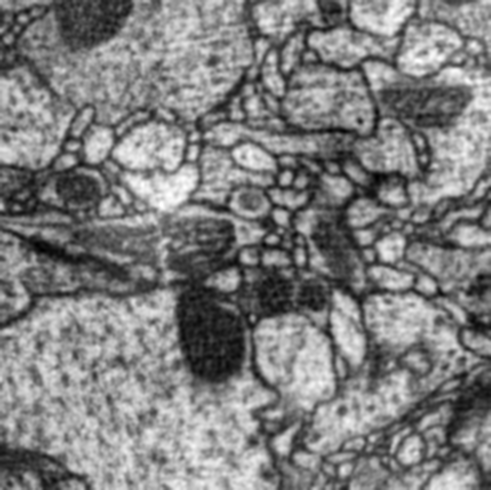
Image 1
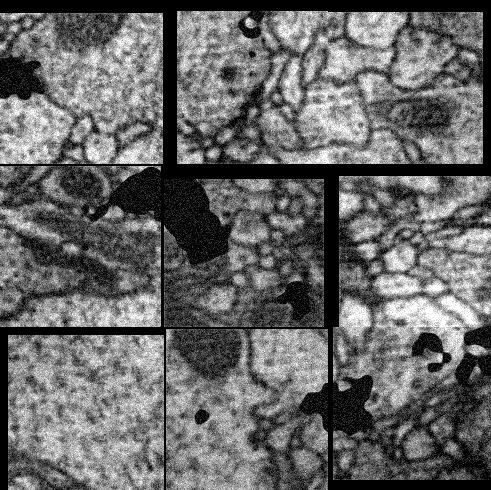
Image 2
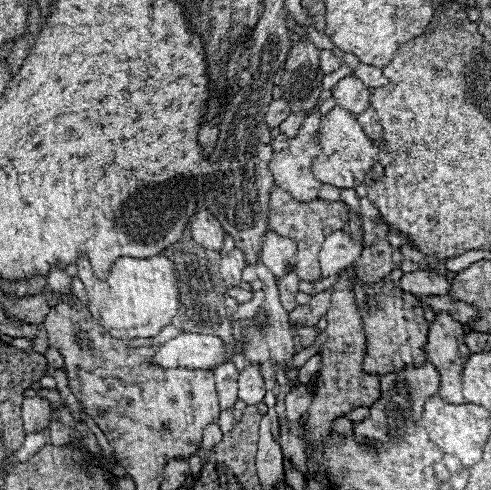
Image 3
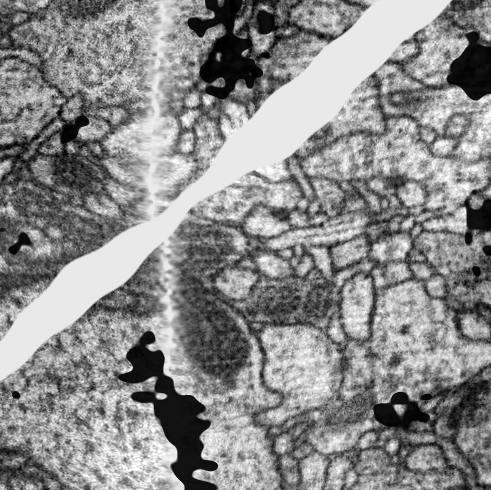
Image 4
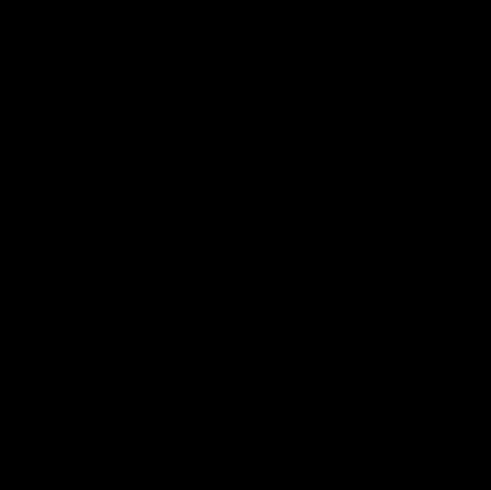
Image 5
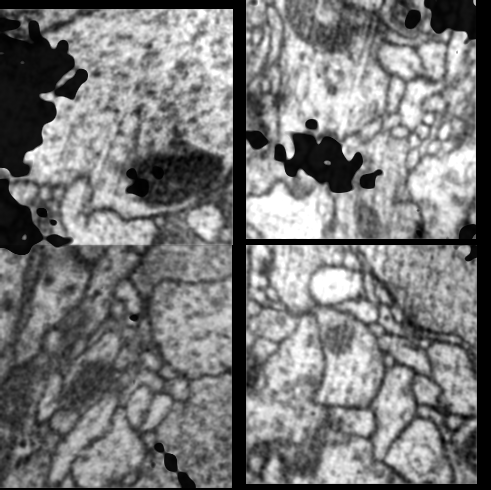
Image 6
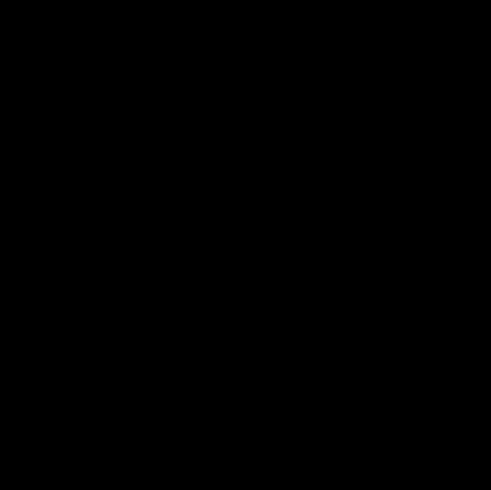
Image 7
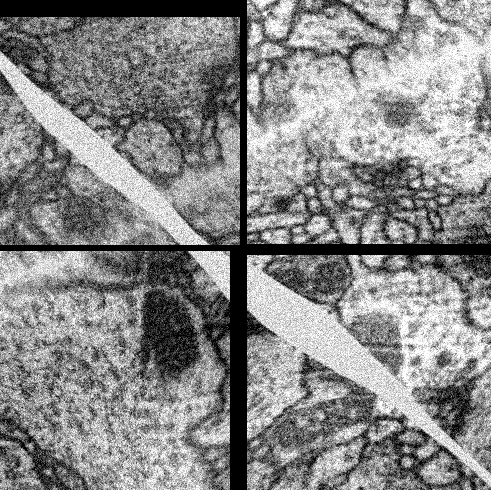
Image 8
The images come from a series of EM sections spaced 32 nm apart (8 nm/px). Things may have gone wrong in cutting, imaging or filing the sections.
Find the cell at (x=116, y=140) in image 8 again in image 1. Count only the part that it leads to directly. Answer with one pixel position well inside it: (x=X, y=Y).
(x=98, y=141)

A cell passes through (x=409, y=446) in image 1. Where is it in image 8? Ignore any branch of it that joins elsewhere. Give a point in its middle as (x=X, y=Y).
(x=442, y=470)

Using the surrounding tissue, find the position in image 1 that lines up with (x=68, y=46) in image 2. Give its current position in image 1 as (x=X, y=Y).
(x=74, y=36)

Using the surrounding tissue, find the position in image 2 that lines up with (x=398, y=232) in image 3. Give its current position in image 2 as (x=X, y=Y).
(x=242, y=107)

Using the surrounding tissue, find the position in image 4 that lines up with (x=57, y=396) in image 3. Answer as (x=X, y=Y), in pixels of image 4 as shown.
(x=406, y=437)

